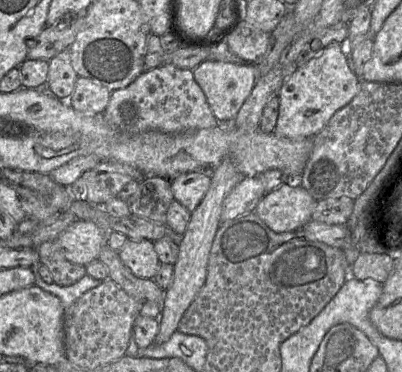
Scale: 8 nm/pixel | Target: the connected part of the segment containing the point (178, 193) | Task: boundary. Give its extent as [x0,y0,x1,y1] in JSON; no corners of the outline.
[171,172,211,213]

